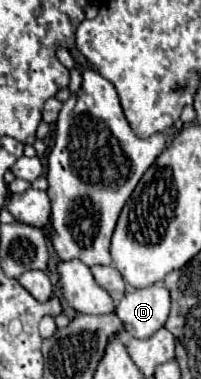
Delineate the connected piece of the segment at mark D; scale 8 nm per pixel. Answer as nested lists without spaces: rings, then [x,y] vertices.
[[[157,283],[125,295],[117,307],[127,337],[147,339],[159,331],[169,317],[169,291]]]

